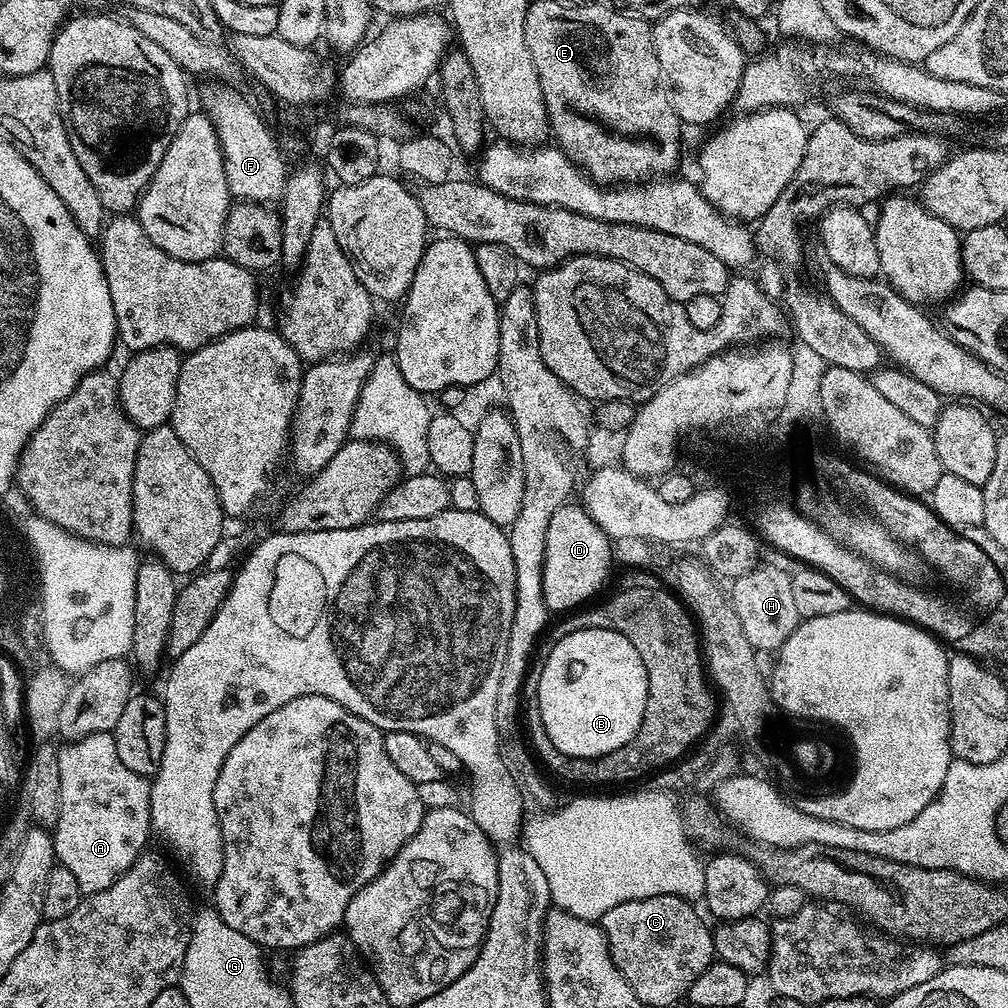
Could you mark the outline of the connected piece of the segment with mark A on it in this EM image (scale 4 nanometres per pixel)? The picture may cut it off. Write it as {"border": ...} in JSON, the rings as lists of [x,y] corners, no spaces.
{"border":[[[112,732],[90,734],[81,740],[65,743],[58,751],[58,779],[62,781],[62,810],[52,832],[52,845],[59,867],[70,870],[78,881],[81,893],[92,896],[106,890],[149,847],[152,832],[150,818],[149,777],[134,774],[118,758]]]}

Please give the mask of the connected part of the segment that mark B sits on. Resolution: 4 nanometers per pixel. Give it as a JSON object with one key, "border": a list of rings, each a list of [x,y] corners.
{"border":[[[583,628],[574,634],[566,634],[566,638],[555,641],[551,647],[552,649],[549,650],[548,657],[545,658],[544,665],[541,666],[540,673],[538,673],[538,710],[542,718],[542,726],[546,730],[550,742],[554,742],[554,746],[558,750],[562,750],[562,754],[574,756],[578,760],[602,758],[606,754],[617,752],[622,746],[626,746],[626,742],[630,742],[630,738],[634,738],[634,734],[642,722],[642,714],[646,710],[646,694],[648,693],[646,666],[642,666],[642,658],[638,658],[638,650],[634,650],[634,642],[630,642],[630,638],[609,628]]]}

